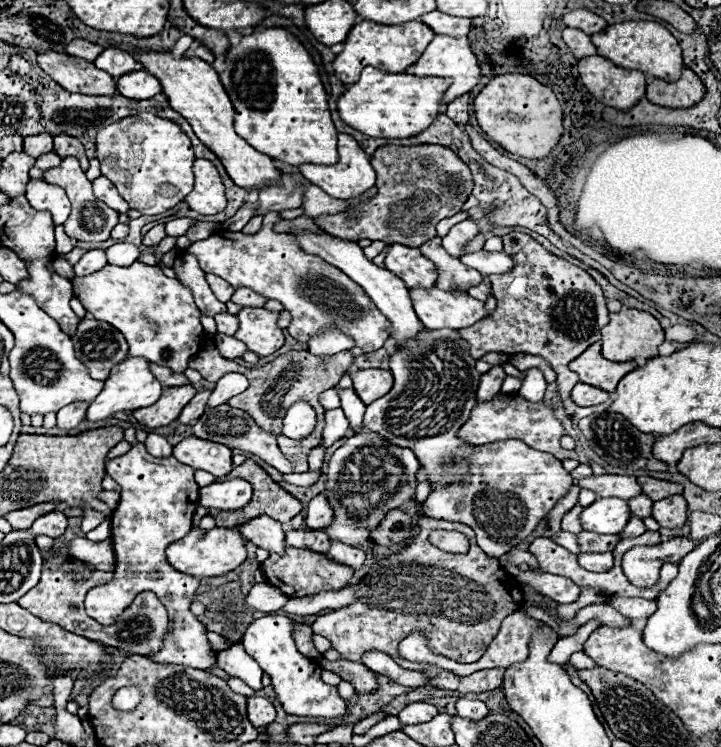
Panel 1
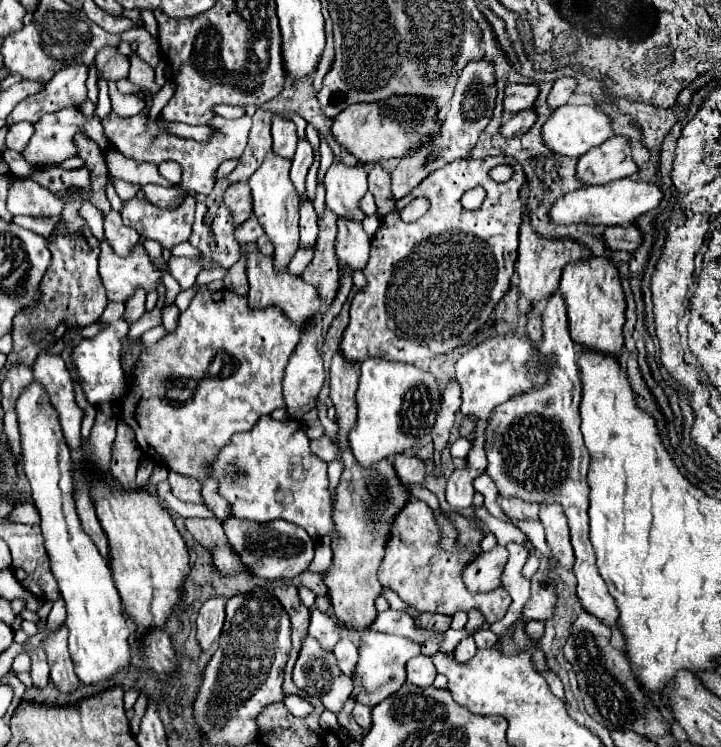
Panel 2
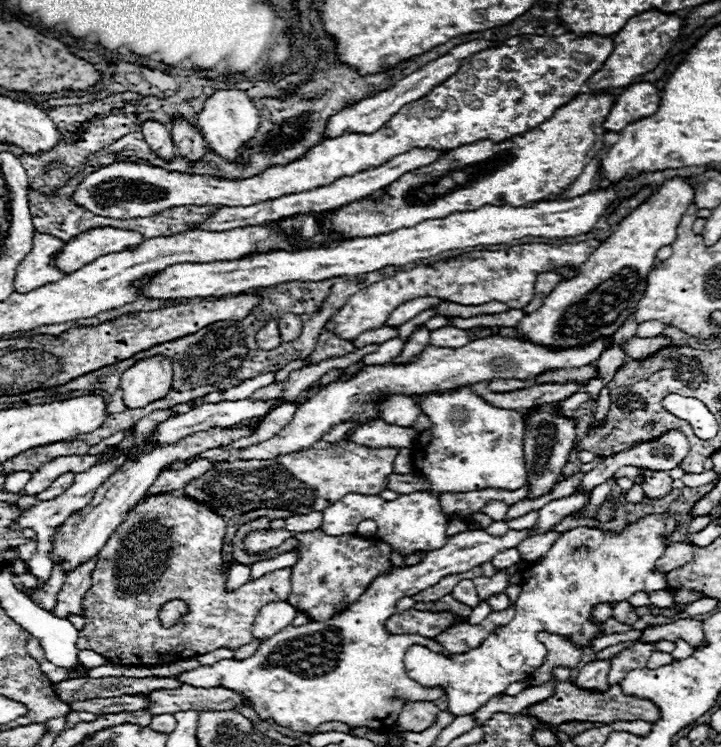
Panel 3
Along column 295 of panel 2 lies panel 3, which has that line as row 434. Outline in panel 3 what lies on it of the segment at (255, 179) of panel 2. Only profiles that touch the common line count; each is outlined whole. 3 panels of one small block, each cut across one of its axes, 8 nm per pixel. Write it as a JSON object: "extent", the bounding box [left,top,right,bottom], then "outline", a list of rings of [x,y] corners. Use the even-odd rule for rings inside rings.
{"extent":[50,426,258,574],"outline":[[[214,426],[206,432],[196,432],[196,434],[184,436],[176,444],[168,444],[162,448],[160,446],[146,446],[136,462],[128,460],[118,472],[114,472],[106,482],[102,482],[98,486],[90,504],[72,512],[68,516],[68,520],[64,520],[64,524],[60,524],[56,528],[54,538],[52,538],[52,552],[50,552],[52,564],[62,564],[64,574],[68,574],[70,570],[76,570],[80,564],[84,564],[92,556],[96,556],[100,552],[100,548],[106,544],[106,540],[112,536],[112,532],[120,526],[120,522],[124,520],[124,514],[130,512],[142,500],[144,492],[148,492],[148,488],[158,478],[158,474],[164,468],[168,468],[172,462],[186,462],[186,460],[190,460],[190,458],[194,458],[206,450],[232,444],[244,436],[252,436],[256,430],[258,430],[258,426],[254,430],[246,428],[246,426],[244,428]]]}

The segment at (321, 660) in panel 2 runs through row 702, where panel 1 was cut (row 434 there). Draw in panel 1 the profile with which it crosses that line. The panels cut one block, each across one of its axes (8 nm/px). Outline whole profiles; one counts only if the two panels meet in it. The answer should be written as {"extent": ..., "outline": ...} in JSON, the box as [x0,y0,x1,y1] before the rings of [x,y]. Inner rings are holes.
{"extent":[322,408,348,446],"outline":[[[340,408],[334,410],[326,410],[326,426],[324,426],[324,434],[322,434],[322,442],[326,446],[334,444],[336,440],[344,438],[348,430],[348,420],[344,416],[344,412]]]}

